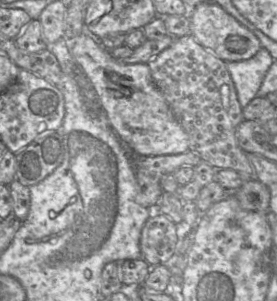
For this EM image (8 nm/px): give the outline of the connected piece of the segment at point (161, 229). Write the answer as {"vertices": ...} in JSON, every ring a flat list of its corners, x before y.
{"vertices":[[154,212,143,225,140,236,142,258,151,266,164,265,177,242,176,224,166,215]]}

